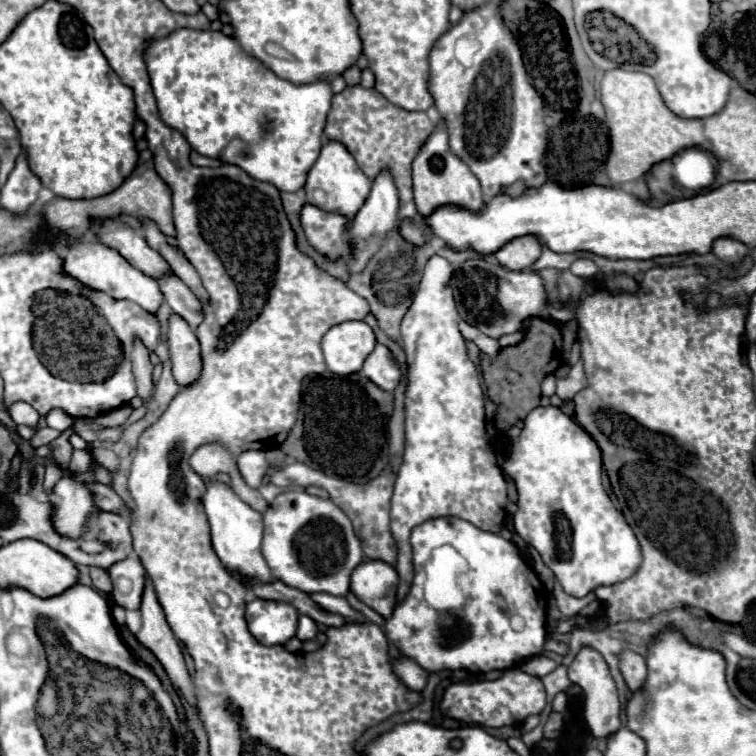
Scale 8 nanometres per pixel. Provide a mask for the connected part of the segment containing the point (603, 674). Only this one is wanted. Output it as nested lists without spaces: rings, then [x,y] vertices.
[[[583,648],[569,666],[569,680],[573,684],[579,684],[585,692],[585,712],[583,714],[585,714],[585,722],[587,722],[591,734],[595,738],[607,738],[609,734],[615,734],[621,728],[621,722],[619,722],[621,702],[617,696],[615,682],[609,674],[609,668],[607,668],[605,660],[601,658],[601,654],[595,652],[593,648]]]

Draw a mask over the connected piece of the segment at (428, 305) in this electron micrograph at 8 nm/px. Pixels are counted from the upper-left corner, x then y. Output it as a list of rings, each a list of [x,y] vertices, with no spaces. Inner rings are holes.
[[[433,256],[419,290],[401,322],[407,352],[409,386],[405,396],[405,452],[391,498],[391,530],[399,546],[397,600],[403,602],[413,582],[409,534],[429,518],[457,516],[481,530],[499,532],[507,506],[507,484],[495,454],[487,450],[485,396],[479,374],[459,334],[459,312],[451,294],[449,260]]]

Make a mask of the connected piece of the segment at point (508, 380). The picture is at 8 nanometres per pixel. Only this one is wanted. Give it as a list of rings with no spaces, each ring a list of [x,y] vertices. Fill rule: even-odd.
[[[531,318],[523,342],[517,346],[501,348],[499,356],[493,358],[493,364],[487,354],[481,354],[481,370],[483,370],[485,386],[489,398],[497,404],[495,410],[497,430],[507,432],[515,424],[515,420],[525,418],[533,408],[539,406],[541,380],[547,374],[555,372],[559,366],[561,366],[561,332],[559,328],[555,330],[553,322],[543,318]],[[541,350],[543,350],[543,362],[541,362]]]

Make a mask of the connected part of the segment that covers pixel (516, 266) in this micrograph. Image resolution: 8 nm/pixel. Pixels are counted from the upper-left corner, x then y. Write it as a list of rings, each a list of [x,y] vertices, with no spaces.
[[[523,236],[515,238],[509,244],[505,244],[501,250],[495,252],[501,266],[507,270],[523,272],[529,270],[531,264],[541,256],[541,244],[535,236]]]

